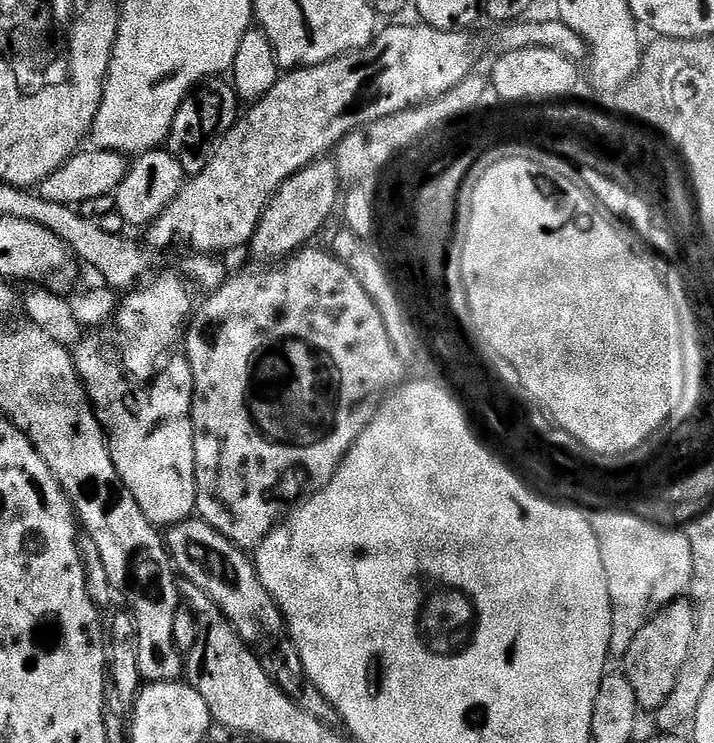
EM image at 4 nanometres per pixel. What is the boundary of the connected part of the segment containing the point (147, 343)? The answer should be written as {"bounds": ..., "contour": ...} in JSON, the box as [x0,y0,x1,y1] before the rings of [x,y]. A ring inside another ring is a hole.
{"bounds":[114,274,194,378],"contour":[[[164,274],[143,286],[129,291],[121,299],[120,305],[116,309],[114,325],[116,324],[117,330],[120,331],[121,357],[119,356],[119,359],[122,361],[123,367],[129,373],[132,371],[136,376],[152,378],[157,375],[158,369],[161,367],[160,359],[164,355],[167,357],[173,351],[171,348],[175,344],[177,347],[178,341],[193,315],[194,303],[192,304],[187,281],[178,274],[177,276]]]}

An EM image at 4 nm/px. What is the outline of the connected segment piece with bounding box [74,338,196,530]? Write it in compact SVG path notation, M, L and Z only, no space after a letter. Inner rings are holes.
M84 338L74 348L76 369L80 375L80 381L84 383L88 401L92 403L92 408L96 411L96 418L104 428L110 458L114 458L114 466L126 490L134 494L134 502L138 502L142 514L146 514L149 522L161 530L173 528L176 524L181 524L183 520L193 519L196 510L196 463L192 433L194 374L187 355L179 355L171 357L172 365L168 369L165 367L149 383L153 383L149 388L135 388L134 385L124 381L125 373L121 365L115 359L112 361L104 353L102 341Z

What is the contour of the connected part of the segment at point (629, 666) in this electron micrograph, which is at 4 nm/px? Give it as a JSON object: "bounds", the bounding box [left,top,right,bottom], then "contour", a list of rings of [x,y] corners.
{"bounds":[622,598,696,709],"contour":[[[681,598],[654,613],[646,626],[638,630],[634,642],[630,642],[622,657],[622,674],[628,679],[630,686],[634,686],[634,694],[641,709],[658,709],[662,702],[666,702],[666,698],[670,698],[670,690],[674,690],[674,682],[678,682],[678,673],[686,662],[686,654],[690,654],[695,625],[696,610],[691,599]]]}

